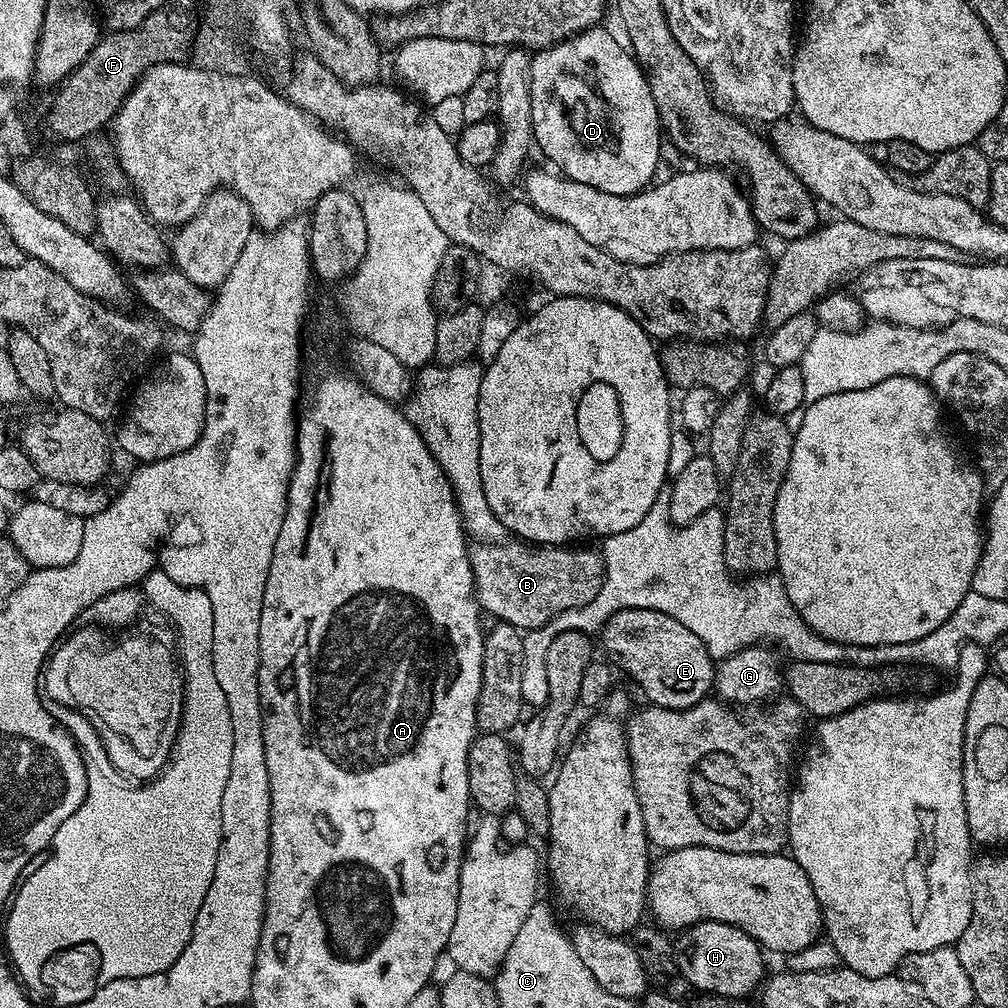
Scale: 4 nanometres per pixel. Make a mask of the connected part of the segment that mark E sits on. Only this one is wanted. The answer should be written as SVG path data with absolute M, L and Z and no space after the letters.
M620 610L612 615L601 627L600 638L606 648L605 655L623 674L630 676L641 692L646 696L649 705L662 709L689 709L698 701L705 699L713 689L715 681L715 661L699 641L682 622L675 621L668 614L656 610Z

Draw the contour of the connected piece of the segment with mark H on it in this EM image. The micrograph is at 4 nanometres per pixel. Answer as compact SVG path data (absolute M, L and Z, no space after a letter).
M702 922L683 929L675 937L676 965L689 989L697 988L713 997L729 996L735 1000L751 997L766 979L764 956L759 944L750 934L726 922Z

